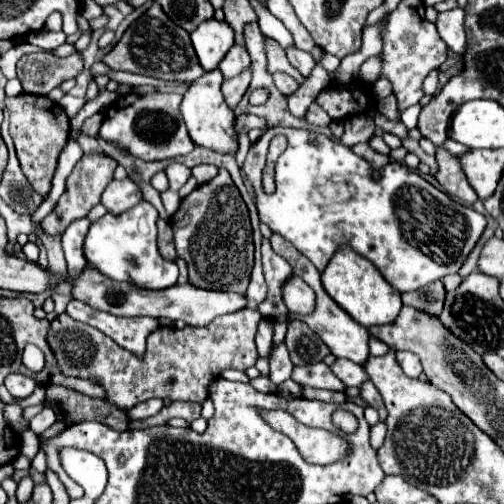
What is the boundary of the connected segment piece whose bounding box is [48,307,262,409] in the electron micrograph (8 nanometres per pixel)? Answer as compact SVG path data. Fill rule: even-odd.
M244 307L224 317L216 317L208 327L158 327L148 337L144 359L138 359L112 343L102 331L96 331L96 327L88 327L62 313L50 323L48 345L66 377L98 383L106 391L106 401L118 409L128 409L148 399L202 403L208 395L208 383L224 369L246 371L256 363L258 351L254 337L260 319L262 315L258 311Z

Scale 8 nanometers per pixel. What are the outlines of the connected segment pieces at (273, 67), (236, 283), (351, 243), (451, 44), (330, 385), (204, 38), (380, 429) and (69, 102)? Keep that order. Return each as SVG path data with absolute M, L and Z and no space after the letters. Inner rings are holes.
M264 37L264 49L266 49L266 57L268 57L268 73L276 73L276 71L282 71L282 73L288 73L288 75L294 75L294 79L298 79L298 83L304 81L304 77L290 65L290 61L286 59L286 51L272 39L272 37Z
M220 169L214 179L196 187L182 199L176 215L170 217L176 253L188 263L190 283L210 291L244 293L252 271L252 225L248 207L228 171Z
M272 127L264 131L250 147L242 171L254 187L260 221L266 223L272 233L290 241L318 271L324 271L334 253L346 245L372 261L382 277L400 293L416 291L436 279L458 273L486 227L482 213L452 201L406 165L392 161L382 169L374 169L368 161L354 155L350 147L304 129ZM276 135L286 135L288 147L276 161L276 191L274 195L266 195L260 177L268 145ZM326 181L346 181L354 185L356 193L350 203L322 205L318 187Z
M460 7L440 13L438 21L436 21L436 27L438 27L438 33L440 33L440 37L444 39L444 43L448 45L450 51L454 51L456 55L464 55L466 53L464 11Z
M312 363L312 365L302 365L294 367L292 379L300 385L308 387L318 387L318 389L332 389L332 391L344 391L344 383L330 371L326 363Z
M204 21L192 33L192 45L204 71L212 71L234 45L234 31L226 21Z
M378 421L374 427L372 427L372 445L374 447L380 447L383 445L387 433L387 425L384 421Z
M64 95L58 103L60 103L62 109L66 111L66 115L68 115L70 119L74 119L76 113L78 113L78 111L82 109L82 105L86 103L86 99L78 99L78 97L72 97L72 95Z

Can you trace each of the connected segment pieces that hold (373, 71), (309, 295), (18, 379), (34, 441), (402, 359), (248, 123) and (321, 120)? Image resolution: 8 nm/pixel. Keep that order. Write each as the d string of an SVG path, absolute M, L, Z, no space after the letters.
M374 55L374 57L366 59L366 63L362 63L362 67L360 67L360 79L364 79L366 83L372 85L380 77L380 69L382 69L380 55Z
M294 275L294 279L288 279L288 283L284 285L282 295L284 295L286 307L292 313L310 315L316 309L316 293L314 293L314 289L296 275Z
M10 373L6 377L4 385L14 397L28 397L36 389L36 381L28 375L22 375L22 373Z
M24 431L22 435L20 435L20 439L22 439L22 453L28 457L28 459L34 459L34 455L38 453L38 447L40 447L40 443L38 443L38 435L34 433L34 431Z
M398 351L396 353L396 359L402 367L402 371L408 375L408 377L418 377L422 373L422 363L418 359L418 355L410 353L410 351Z
M242 114L236 118L234 128L239 133L241 130L248 132L254 128L266 130L268 127L264 118L253 114Z
M312 103L310 109L308 109L308 113L306 113L306 121L312 123L312 125L318 125L318 127L328 127L332 119L328 117L326 111L320 111L320 107L316 107L316 105Z

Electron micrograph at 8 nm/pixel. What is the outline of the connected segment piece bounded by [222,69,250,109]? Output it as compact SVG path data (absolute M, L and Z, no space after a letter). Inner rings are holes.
M250 69L244 71L244 75L240 75L236 79L226 79L222 83L222 93L224 93L224 99L230 109L236 109L236 105L248 91L248 85L250 85Z

